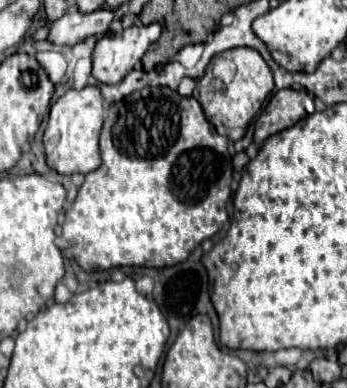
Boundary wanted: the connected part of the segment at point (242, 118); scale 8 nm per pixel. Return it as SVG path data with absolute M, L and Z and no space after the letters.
M232 48L232 50L226 50L222 56L236 64L236 76L232 78L230 84L224 84L218 78L214 78L210 72L204 74L202 78L196 80L194 98L202 104L204 114L208 122L214 124L216 132L236 142L246 134L250 120L260 112L264 100L274 90L274 80L268 64L254 48Z

